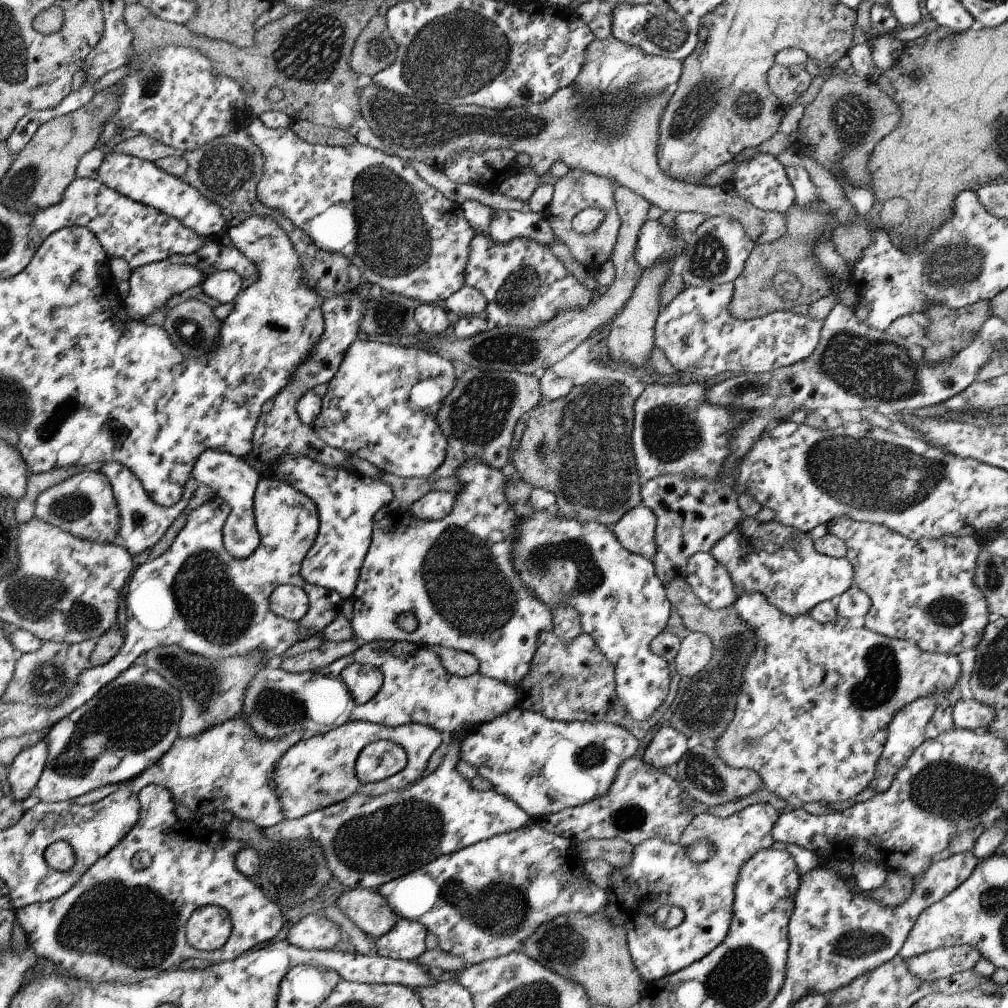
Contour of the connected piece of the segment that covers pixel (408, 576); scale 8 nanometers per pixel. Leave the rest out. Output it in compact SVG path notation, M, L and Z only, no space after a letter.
M470 458L468 462L464 462L464 466L460 466L460 470L456 472L455 478L460 480L462 488L456 495L456 502L452 508L452 512L441 520L420 520L414 518L409 510L400 510L400 512L392 511L382 518L382 520L374 523L374 536L371 538L371 549L367 554L366 561L363 563L362 573L359 575L359 582L355 589L355 595L351 598L354 602L354 616L352 616L351 624L355 628L355 639L362 643L369 641L394 641L394 642L410 642L417 643L422 647L442 646L450 649L466 651L472 654L479 662L479 674L484 677L496 679L498 682L504 682L508 686L516 686L528 672L530 672L530 663L536 654L539 635L546 631L553 631L551 610L544 604L538 602L536 596L532 596L532 592L522 586L520 576L514 570L514 540L516 540L516 526L518 526L519 517L516 512L510 508L508 500L506 500L506 476L507 471L492 468L484 462L480 462L478 458Z

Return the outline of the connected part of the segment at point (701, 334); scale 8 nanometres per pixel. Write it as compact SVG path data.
M733 282L717 286L707 283L700 287L686 286L668 306L661 308L654 332L656 347L664 352L681 376L694 379L711 377L726 371L755 374L771 372L804 360L814 352L820 340L822 321L786 310L745 321L732 318L728 306L732 301L733 291Z

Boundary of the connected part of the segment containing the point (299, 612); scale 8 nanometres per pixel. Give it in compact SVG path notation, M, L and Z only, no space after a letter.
M281 585L276 588L271 600L271 610L286 619L298 622L307 609L305 592L295 585Z

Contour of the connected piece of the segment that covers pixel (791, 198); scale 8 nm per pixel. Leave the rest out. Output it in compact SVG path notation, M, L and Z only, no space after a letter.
M752 151L738 157L731 189L744 201L749 201L756 209L785 214L795 202L795 191L784 172L784 166L770 154L753 154Z

